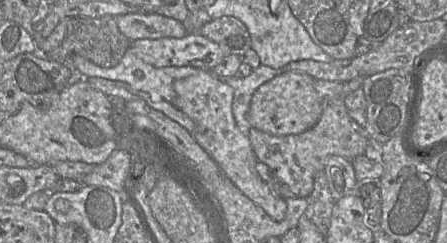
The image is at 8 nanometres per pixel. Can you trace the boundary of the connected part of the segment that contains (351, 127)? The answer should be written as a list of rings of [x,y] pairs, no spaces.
[[[344,103],[328,104],[324,108],[319,121],[312,128],[300,134],[275,136],[252,127],[248,136],[256,157],[270,169],[273,191],[284,199],[307,198],[313,191],[316,173],[325,169],[330,156],[343,156],[351,161],[356,156],[364,155],[369,144],[369,137],[364,128],[350,117]]]

